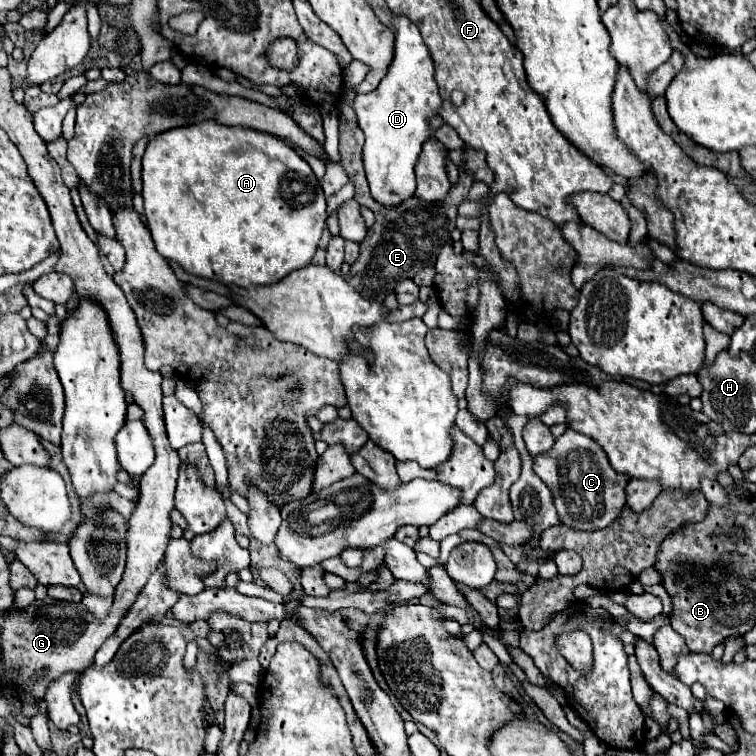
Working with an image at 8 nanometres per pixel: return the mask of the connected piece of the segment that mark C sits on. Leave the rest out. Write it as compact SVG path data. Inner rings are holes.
M569 428L563 436L557 438L555 446L549 452L533 458L533 464L537 476L553 492L555 508L563 524L577 530L601 530L617 520L617 516L621 514L621 508L625 506L625 486L629 482L629 476L617 474L611 468L605 450L599 448L599 444L593 442L589 436Z

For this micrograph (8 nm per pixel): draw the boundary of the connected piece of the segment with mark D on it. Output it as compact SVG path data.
M391 14L391 26L395 30L395 58L389 72L375 92L359 94L353 102L359 128L365 132L363 164L371 196L387 206L401 204L415 194L413 166L423 142L431 136L429 120L439 116L441 108L441 96L433 78L433 58L421 32L407 16Z

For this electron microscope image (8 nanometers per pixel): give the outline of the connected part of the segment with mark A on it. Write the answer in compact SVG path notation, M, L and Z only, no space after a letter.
M205 120L201 124L161 132L147 144L147 150L143 156L143 198L145 198L147 226L151 230L157 252L165 260L177 262L189 274L195 274L207 280L217 280L227 286L239 286L239 288L275 284L281 278L285 278L289 272L309 266L317 252L317 246L325 228L325 220L327 220L327 204L325 204L325 194L321 190L321 184L313 176L313 170L309 168L309 164L289 144L285 144L283 140L267 132L257 132L249 128L237 128L237 126L223 126L223 124L217 124L215 120Z

